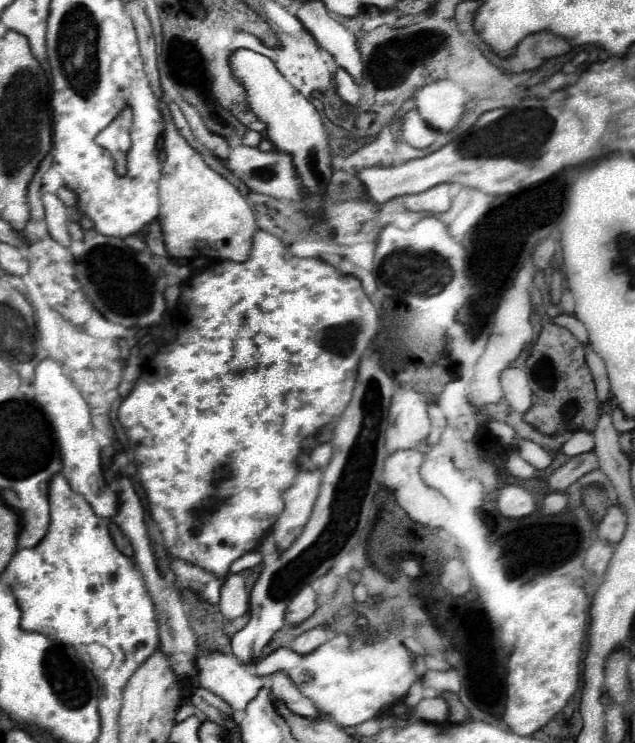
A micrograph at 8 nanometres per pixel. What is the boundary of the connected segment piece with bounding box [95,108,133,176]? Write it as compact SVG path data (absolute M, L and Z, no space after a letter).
M123 108L119 112L119 116L105 128L97 134L95 142L109 150L109 154L113 156L115 160L115 170L119 176L125 176L127 172L127 152L131 148L131 142L129 142L129 128L131 128L131 108Z

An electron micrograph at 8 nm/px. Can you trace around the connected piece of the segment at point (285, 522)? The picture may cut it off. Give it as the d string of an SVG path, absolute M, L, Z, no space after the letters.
M299 472L293 486L283 494L285 510L273 524L273 538L277 550L287 550L295 538L309 522L309 514L313 512L313 502L317 500L317 490L321 484L321 472Z

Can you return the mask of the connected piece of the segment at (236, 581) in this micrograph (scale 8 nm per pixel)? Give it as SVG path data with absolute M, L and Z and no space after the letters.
M231 574L223 584L219 608L221 608L221 614L229 620L239 618L249 610L249 592L245 588L241 574Z

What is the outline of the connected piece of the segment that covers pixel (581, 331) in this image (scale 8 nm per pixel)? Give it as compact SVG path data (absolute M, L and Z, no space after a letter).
M569 318L569 320L567 320L567 328L573 332L573 336L575 336L581 344L587 344L587 342L589 342L587 330L585 330L585 326L583 326L577 318Z

